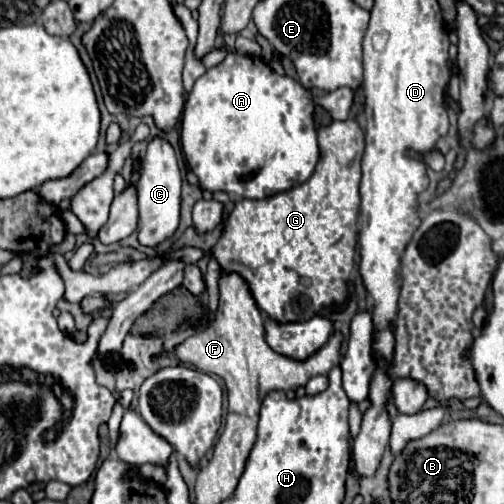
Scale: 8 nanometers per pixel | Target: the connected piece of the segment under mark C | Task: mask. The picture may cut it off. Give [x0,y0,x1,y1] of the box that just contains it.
[138,136,182,246]

